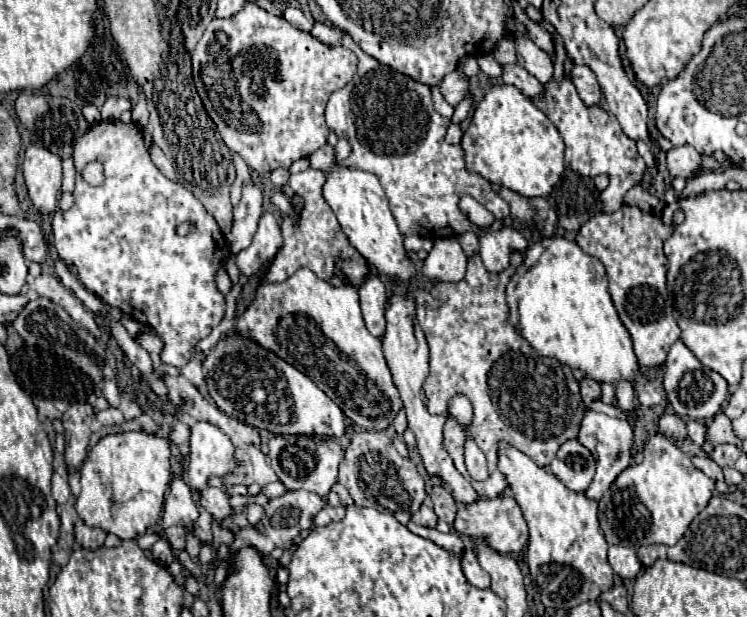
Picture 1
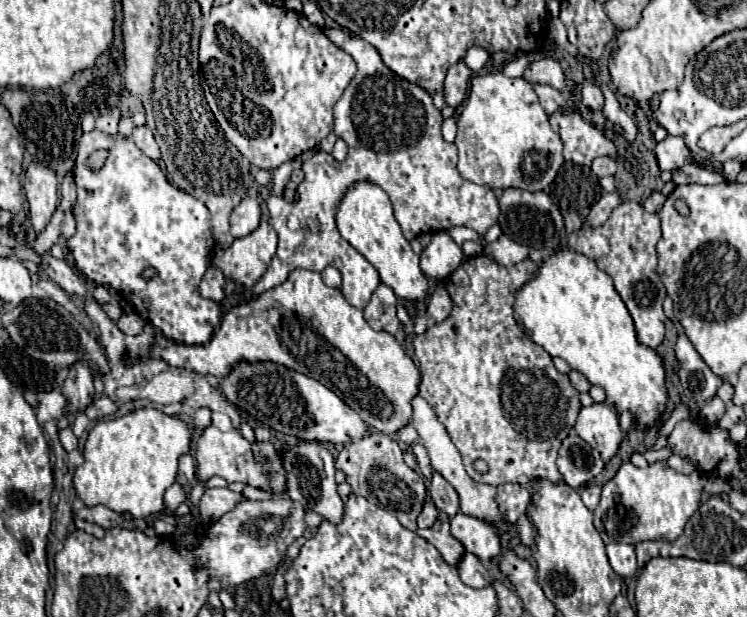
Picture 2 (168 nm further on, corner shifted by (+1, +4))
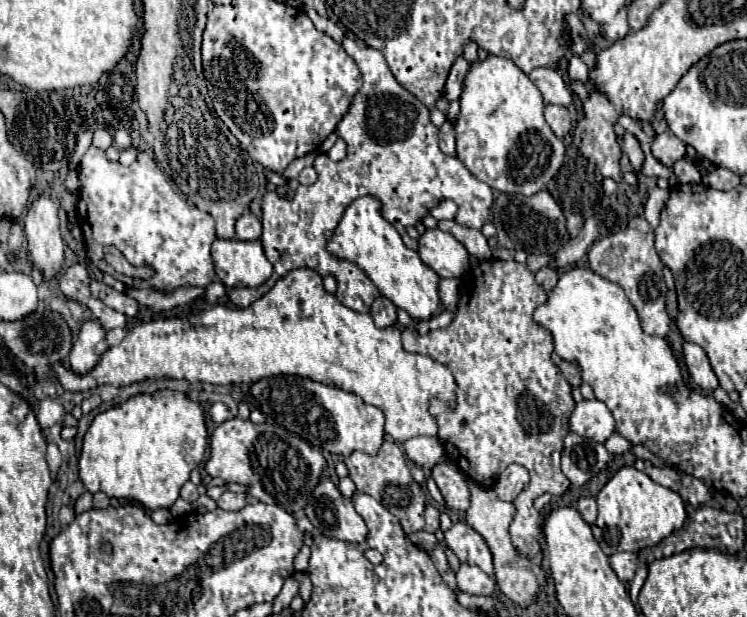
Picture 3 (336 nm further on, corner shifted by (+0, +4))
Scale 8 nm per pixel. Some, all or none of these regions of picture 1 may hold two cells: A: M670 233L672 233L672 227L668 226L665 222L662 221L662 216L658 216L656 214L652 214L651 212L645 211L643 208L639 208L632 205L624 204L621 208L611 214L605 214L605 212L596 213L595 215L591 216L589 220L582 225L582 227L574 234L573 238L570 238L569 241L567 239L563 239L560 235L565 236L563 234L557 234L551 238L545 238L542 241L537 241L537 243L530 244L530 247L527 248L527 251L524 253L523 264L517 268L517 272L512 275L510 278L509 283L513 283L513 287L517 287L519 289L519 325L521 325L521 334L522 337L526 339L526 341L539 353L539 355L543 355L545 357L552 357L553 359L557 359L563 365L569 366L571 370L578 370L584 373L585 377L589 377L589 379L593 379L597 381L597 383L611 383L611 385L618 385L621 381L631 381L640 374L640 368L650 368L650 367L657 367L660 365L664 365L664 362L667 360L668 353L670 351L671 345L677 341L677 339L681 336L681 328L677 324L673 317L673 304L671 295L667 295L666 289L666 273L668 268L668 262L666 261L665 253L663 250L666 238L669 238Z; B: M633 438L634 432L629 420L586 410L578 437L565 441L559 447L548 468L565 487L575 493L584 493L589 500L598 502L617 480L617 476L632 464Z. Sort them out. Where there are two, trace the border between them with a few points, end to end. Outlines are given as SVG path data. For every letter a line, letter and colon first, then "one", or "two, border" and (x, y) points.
A: two, border (572, 239), (604, 267), (610, 299), (630, 335), (640, 367)
B: two, border (575, 438), (591, 453), (595, 461), (593, 478), (584, 492)

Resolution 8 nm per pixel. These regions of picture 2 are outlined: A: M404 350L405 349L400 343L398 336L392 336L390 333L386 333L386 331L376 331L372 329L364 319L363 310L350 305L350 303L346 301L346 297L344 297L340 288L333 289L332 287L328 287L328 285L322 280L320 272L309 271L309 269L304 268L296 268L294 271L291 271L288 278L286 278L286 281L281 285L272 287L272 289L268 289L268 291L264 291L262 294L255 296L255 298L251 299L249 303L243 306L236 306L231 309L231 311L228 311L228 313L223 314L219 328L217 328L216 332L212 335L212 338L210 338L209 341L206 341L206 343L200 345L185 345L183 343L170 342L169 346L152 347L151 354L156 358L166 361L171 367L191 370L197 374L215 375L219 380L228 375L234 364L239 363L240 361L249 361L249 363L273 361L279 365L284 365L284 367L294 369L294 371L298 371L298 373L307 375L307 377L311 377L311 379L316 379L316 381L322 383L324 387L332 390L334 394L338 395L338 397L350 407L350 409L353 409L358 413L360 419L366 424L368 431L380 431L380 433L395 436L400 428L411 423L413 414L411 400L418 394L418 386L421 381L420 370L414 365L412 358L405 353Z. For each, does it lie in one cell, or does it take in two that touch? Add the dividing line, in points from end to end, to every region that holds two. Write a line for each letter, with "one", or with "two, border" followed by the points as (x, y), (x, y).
A: one

